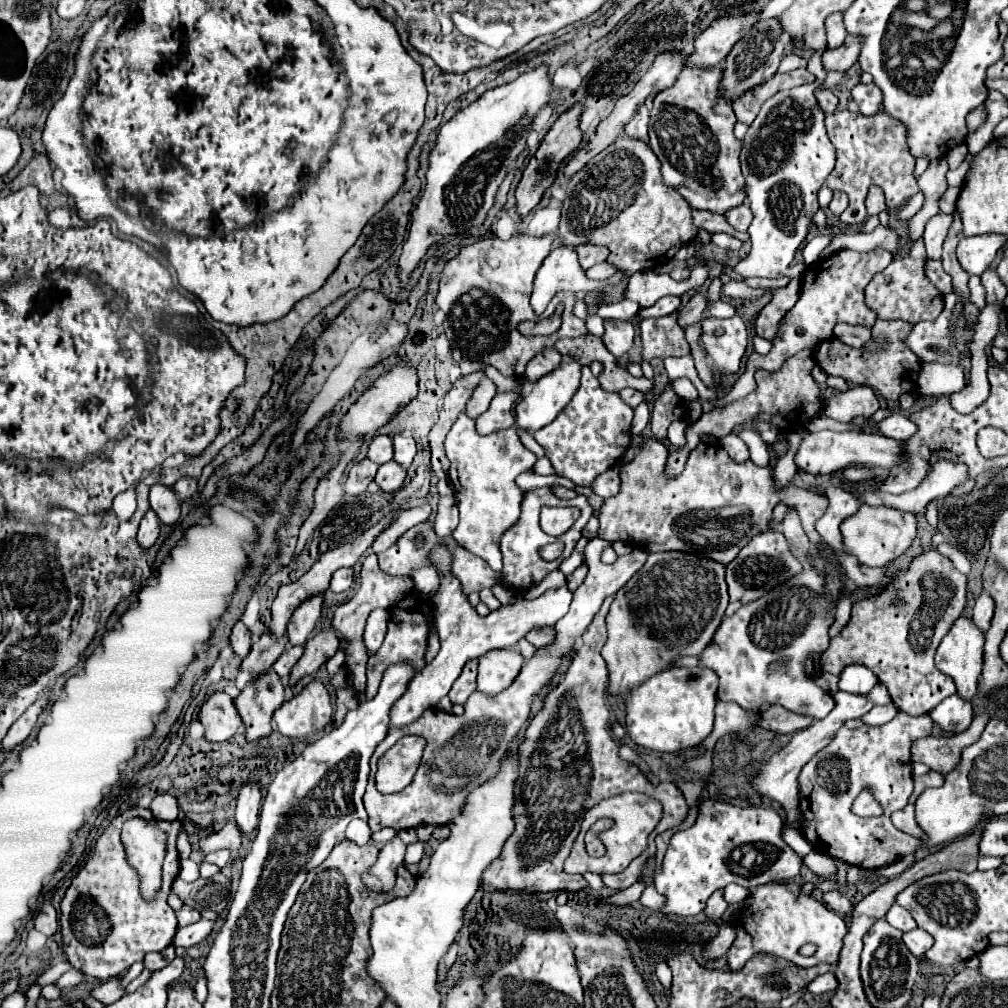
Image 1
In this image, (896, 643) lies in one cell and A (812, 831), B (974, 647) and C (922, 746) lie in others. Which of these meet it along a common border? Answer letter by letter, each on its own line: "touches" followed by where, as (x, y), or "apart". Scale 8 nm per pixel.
A: touches (912, 715)
B: touches (935, 654)
C: apart

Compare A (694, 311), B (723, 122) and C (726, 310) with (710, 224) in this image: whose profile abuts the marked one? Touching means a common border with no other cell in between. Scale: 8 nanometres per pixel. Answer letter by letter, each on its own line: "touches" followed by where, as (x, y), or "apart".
A: apart
B: touches (709, 210)
C: apart

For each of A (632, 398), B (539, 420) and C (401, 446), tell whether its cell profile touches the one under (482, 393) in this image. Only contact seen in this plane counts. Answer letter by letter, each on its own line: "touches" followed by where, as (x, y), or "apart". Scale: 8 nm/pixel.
A: apart
B: apart
C: apart

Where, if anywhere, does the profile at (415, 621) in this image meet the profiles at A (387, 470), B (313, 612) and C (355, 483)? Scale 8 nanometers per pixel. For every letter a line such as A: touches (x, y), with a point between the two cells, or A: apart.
A: apart
B: apart
C: apart

